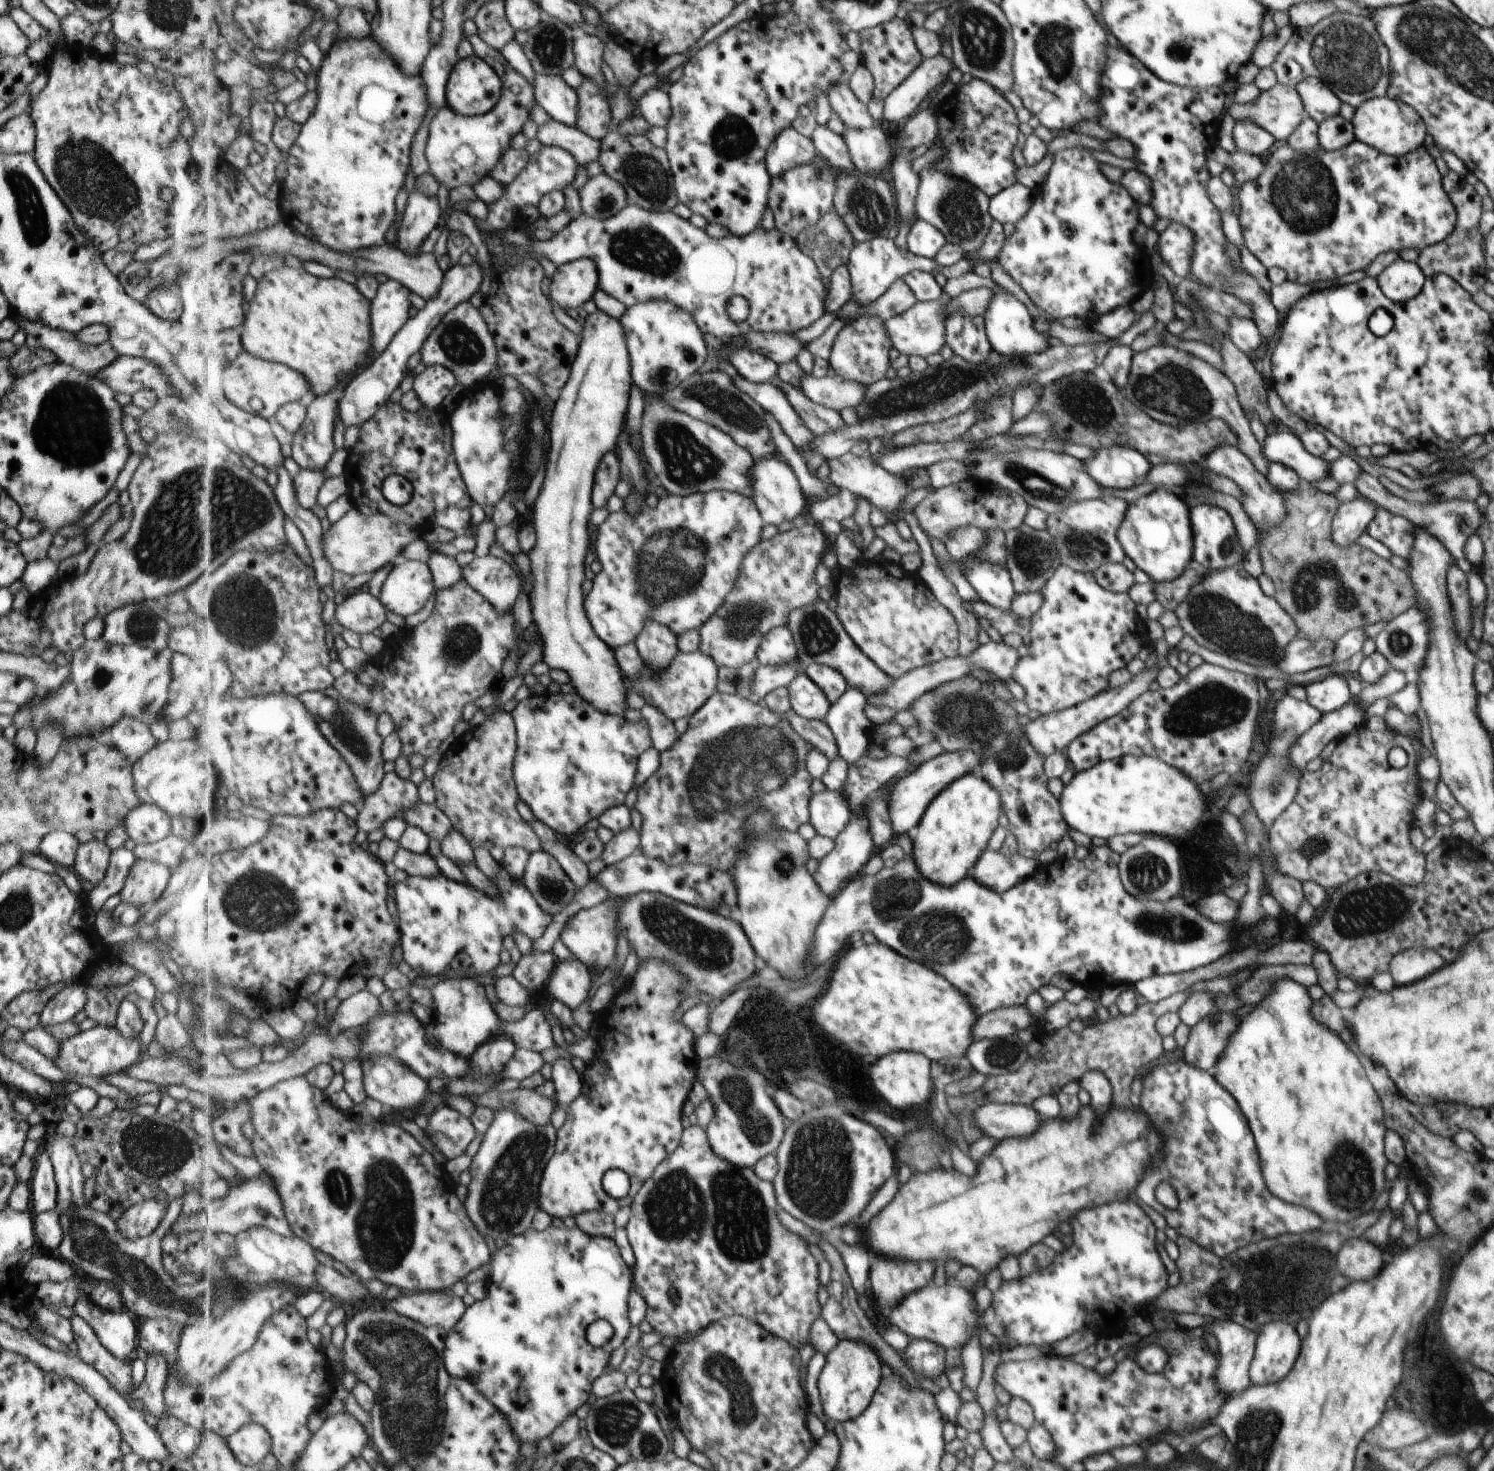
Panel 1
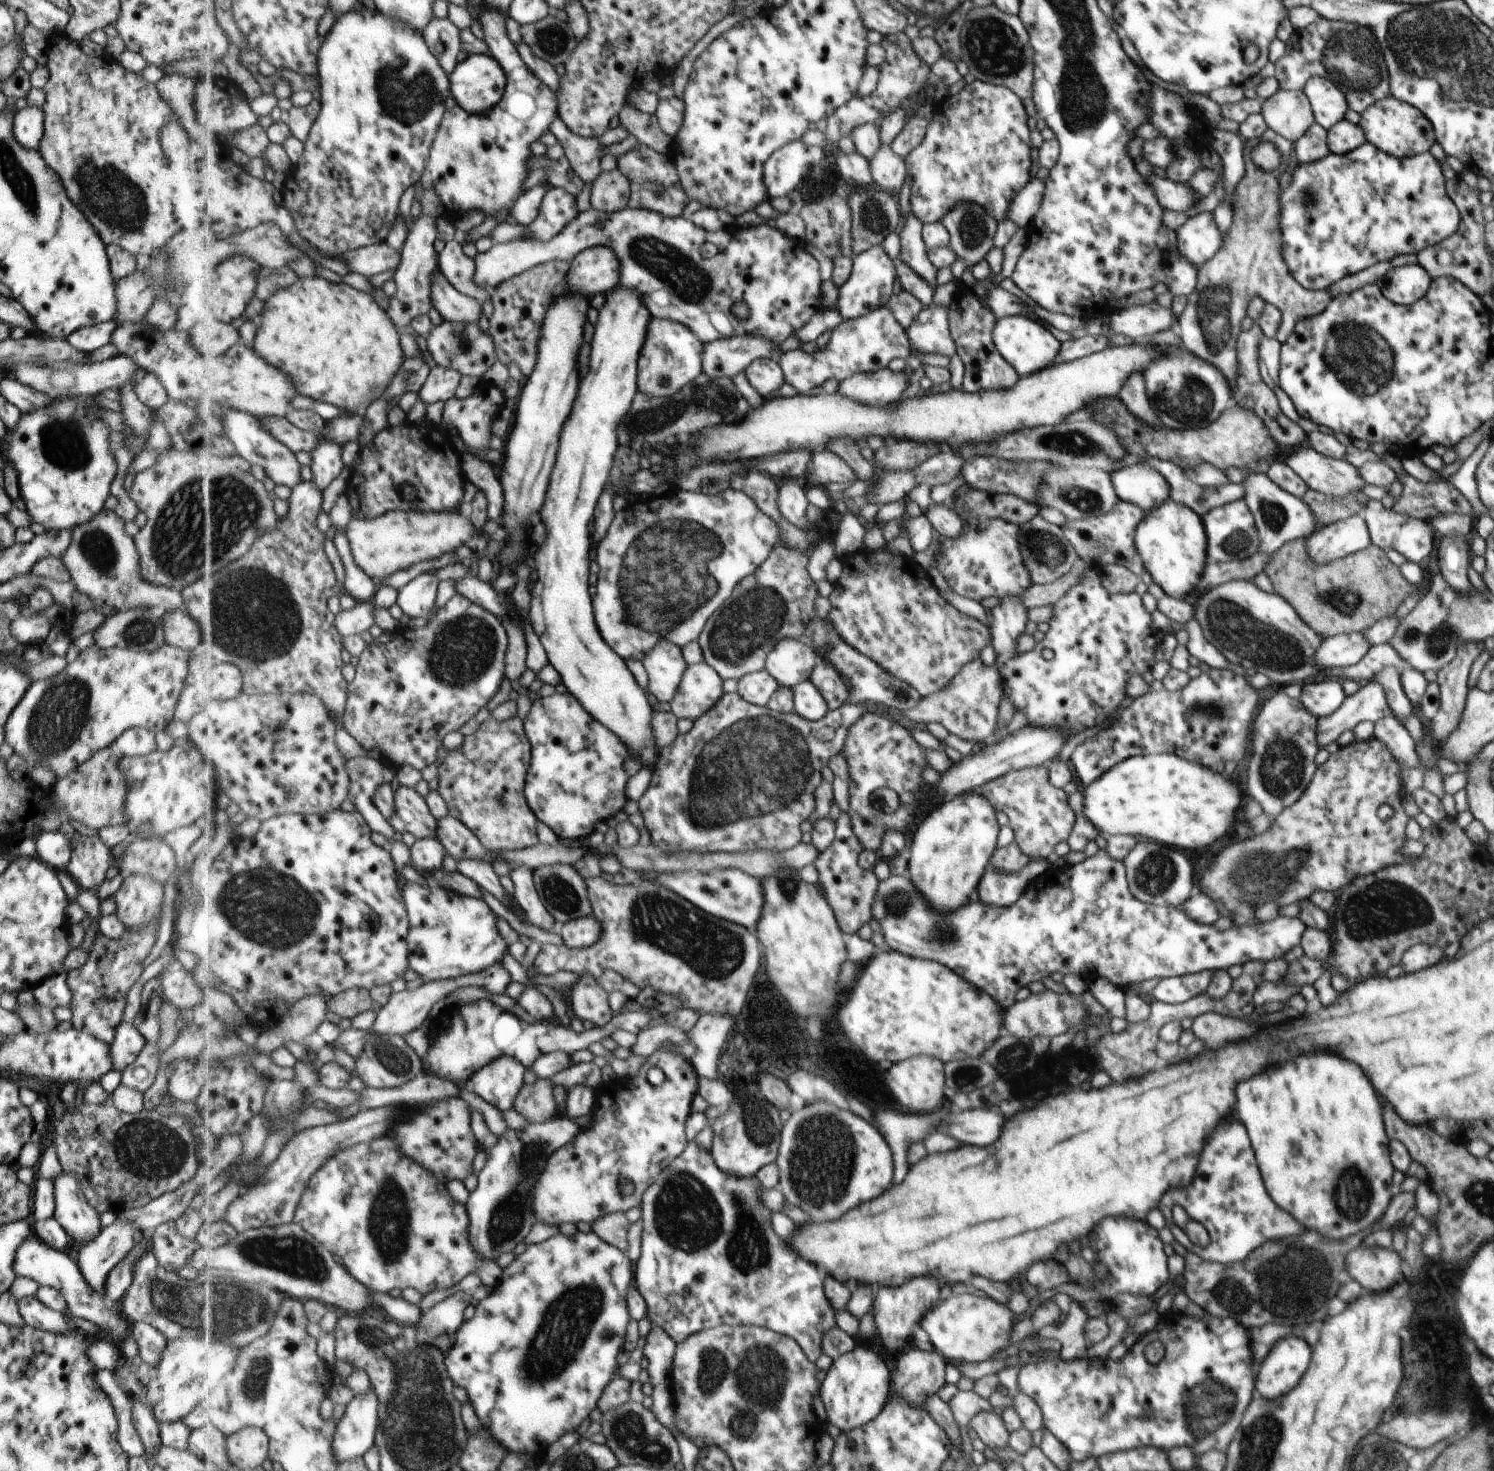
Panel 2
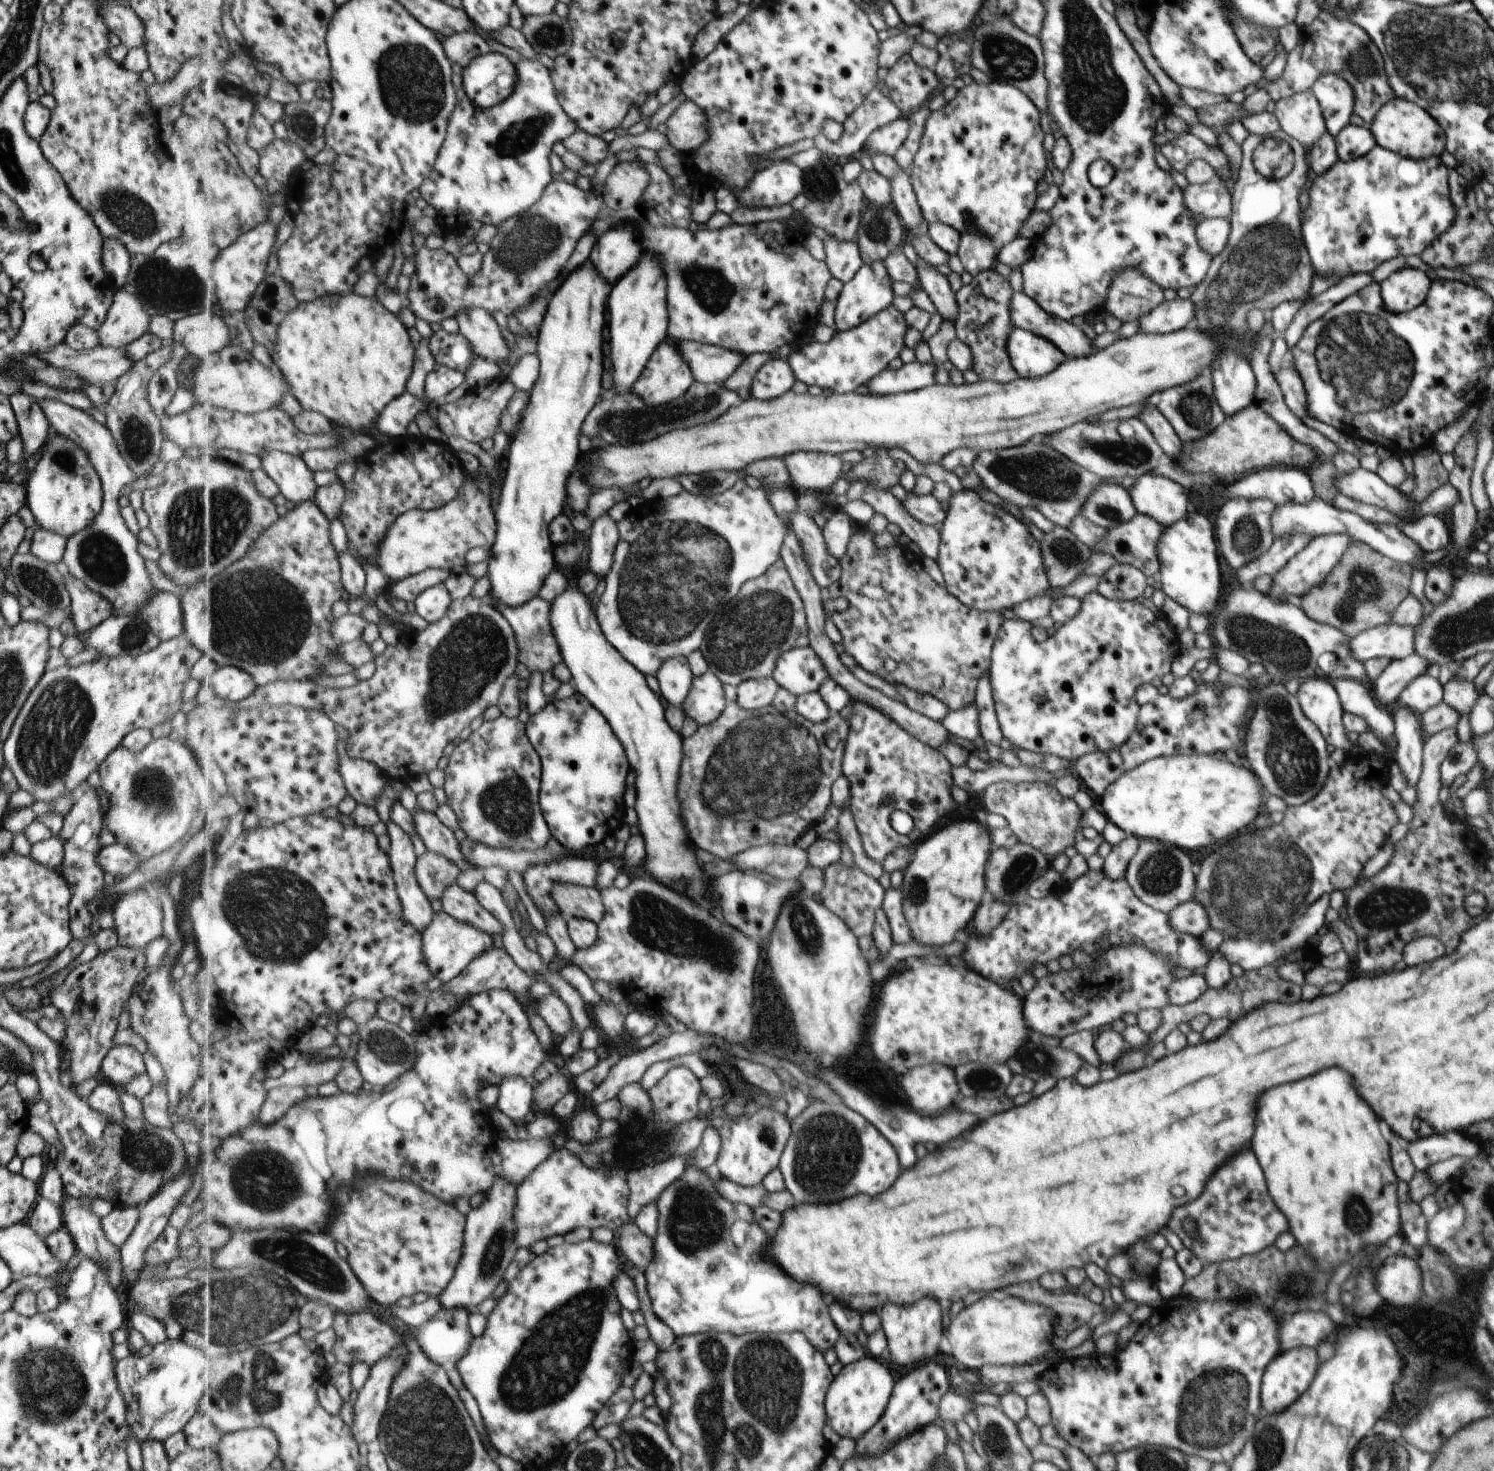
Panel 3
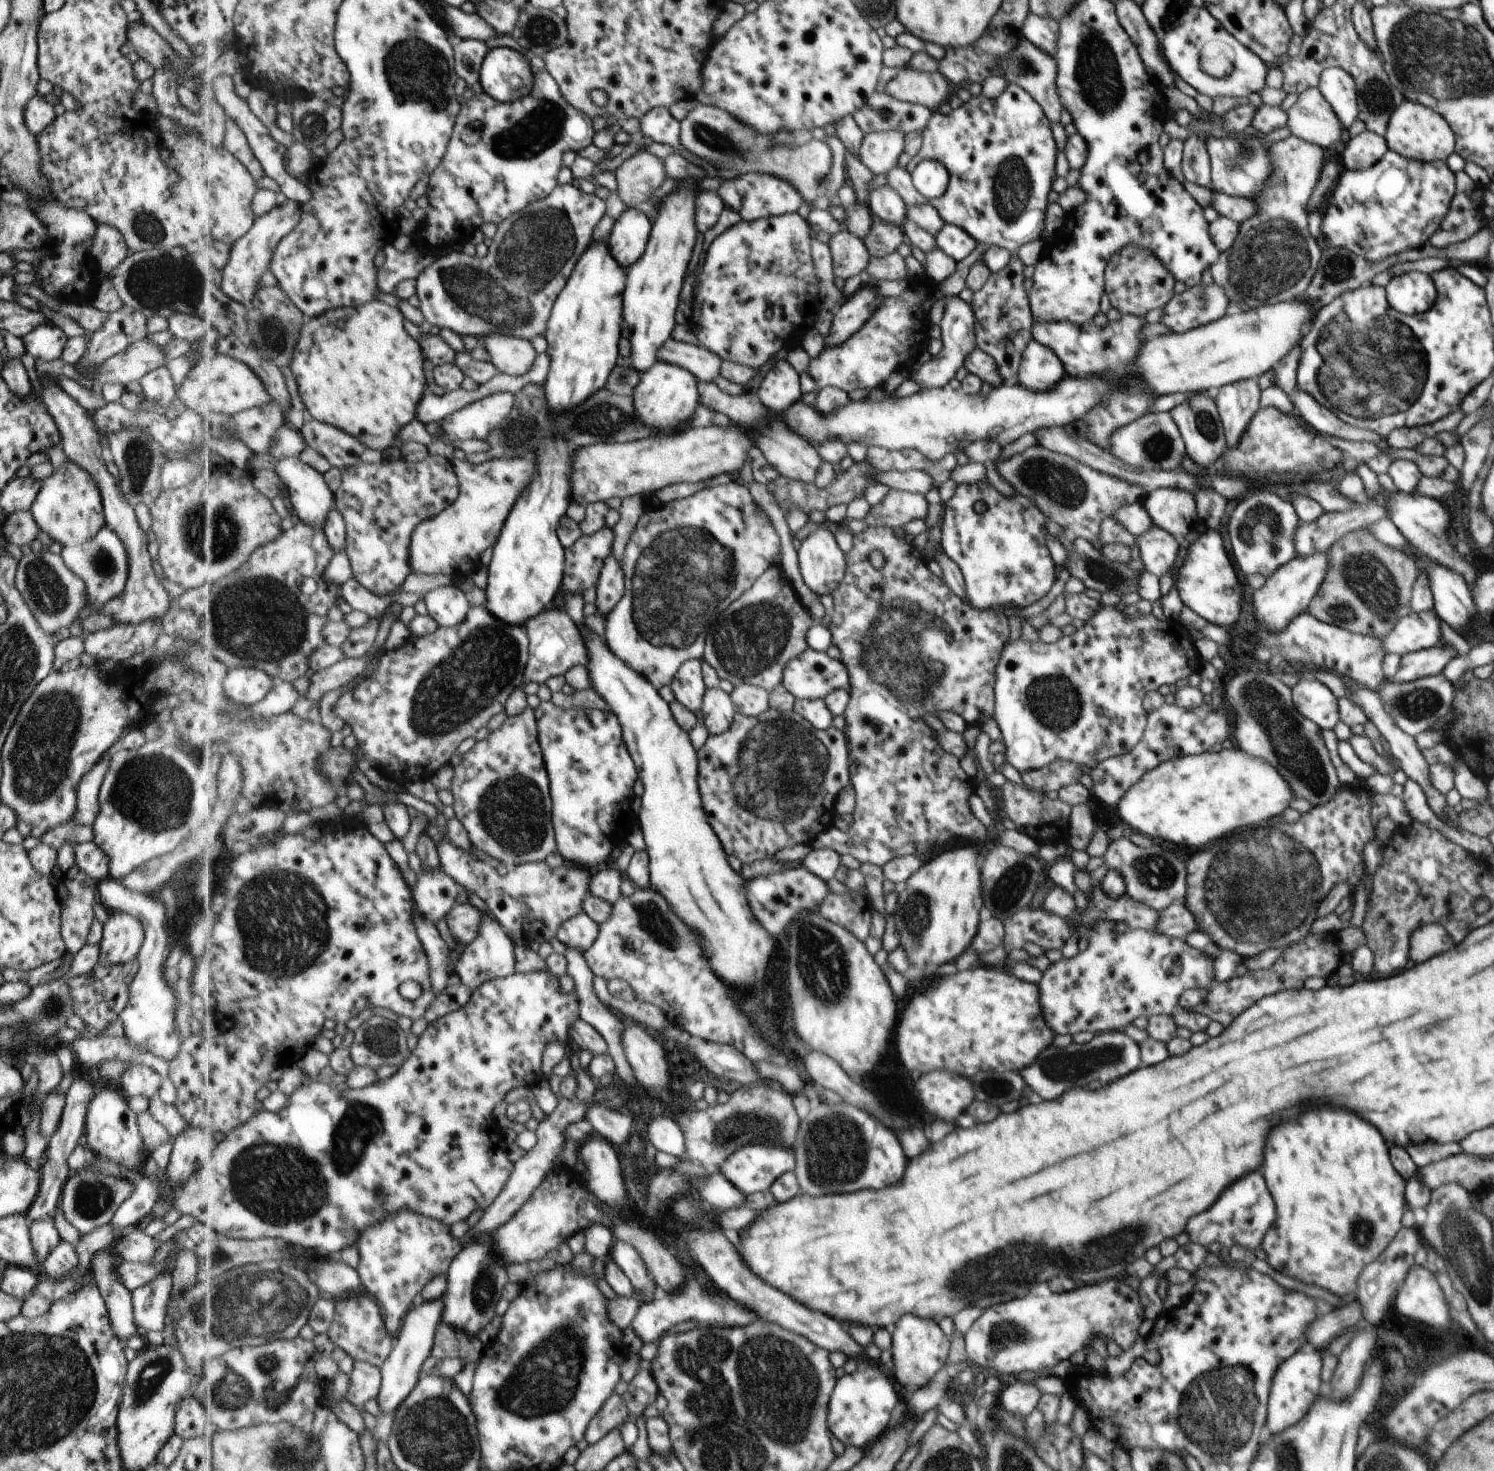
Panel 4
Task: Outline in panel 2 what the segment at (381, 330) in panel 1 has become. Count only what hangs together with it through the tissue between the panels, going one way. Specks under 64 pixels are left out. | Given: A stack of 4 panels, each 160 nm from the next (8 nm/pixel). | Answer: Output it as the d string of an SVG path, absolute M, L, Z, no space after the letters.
M419 214L412 220L413 227L411 232L407 234L407 239L402 246L401 261L394 277L397 292L394 298L390 300L390 307L386 310L398 328L411 324L416 316L421 316L423 313L429 314L433 308L436 308L433 296L434 277L441 272L440 253L435 248L435 241L437 240L435 219L425 216L425 214Z

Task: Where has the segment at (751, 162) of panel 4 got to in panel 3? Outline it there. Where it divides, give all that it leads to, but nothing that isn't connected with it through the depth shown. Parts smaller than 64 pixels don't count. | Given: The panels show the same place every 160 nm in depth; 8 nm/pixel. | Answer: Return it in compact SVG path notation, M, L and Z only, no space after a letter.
M686 99L668 117L667 140L680 151L695 152L709 138L709 116L693 102Z

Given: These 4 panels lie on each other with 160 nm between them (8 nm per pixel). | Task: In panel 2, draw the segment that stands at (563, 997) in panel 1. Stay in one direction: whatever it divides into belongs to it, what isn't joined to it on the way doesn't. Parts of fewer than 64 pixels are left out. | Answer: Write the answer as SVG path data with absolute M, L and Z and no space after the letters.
M581 975L580 980L569 992L568 1011L583 1020L604 1027L615 1018L609 1006L609 993L591 975Z

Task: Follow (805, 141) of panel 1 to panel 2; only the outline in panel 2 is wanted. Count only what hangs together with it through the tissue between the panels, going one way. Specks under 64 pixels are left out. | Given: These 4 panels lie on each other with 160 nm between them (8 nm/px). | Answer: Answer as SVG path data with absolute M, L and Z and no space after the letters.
M803 140L791 141L776 150L765 164L764 182L769 198L793 195L811 166L823 160L825 150L809 146Z

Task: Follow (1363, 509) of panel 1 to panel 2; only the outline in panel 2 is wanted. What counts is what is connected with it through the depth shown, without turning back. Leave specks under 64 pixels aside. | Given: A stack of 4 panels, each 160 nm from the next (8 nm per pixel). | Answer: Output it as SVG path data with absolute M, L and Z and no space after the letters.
M1362 514L1321 526L1305 538L1304 542L1306 556L1320 565L1366 549L1371 544Z

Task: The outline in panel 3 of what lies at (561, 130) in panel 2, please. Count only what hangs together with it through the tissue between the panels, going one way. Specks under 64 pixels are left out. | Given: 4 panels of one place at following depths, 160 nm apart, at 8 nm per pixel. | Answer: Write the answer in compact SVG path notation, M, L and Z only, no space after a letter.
M583 130L571 134L569 138L563 140L562 144L567 152L579 156L586 165L594 167L597 167L599 162L602 162L608 154L611 154L608 146L609 142L603 141L600 137L587 134Z

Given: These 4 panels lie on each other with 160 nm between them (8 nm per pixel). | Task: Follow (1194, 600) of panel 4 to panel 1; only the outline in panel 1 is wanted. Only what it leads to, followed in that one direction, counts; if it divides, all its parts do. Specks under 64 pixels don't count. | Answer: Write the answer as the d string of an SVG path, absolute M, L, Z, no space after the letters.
M1165 488L1128 504L1124 520L1116 537L1136 568L1147 574L1154 583L1174 581L1192 565L1192 546L1195 540L1190 522L1190 509L1182 499Z

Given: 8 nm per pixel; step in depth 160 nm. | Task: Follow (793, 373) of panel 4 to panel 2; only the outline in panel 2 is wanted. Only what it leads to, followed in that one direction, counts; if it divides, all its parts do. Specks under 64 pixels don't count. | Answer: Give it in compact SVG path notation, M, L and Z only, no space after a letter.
M764 358L753 362L745 370L748 382L764 399L787 384L781 362L776 358Z

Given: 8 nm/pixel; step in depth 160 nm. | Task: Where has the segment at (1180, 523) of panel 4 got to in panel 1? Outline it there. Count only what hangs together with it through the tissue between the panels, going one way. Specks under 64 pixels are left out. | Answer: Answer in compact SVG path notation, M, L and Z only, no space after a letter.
M1123 443L1093 451L1093 458L1083 461L1084 467L1086 473L1102 488L1123 490L1146 482L1152 465L1138 451Z

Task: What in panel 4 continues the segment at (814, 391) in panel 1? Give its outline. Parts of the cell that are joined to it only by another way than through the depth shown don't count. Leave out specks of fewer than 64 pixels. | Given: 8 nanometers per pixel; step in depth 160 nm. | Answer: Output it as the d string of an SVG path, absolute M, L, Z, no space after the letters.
M942 296L945 300L945 310L939 322L941 329L941 351L936 356L931 356L928 362L916 370L909 369L909 380L921 389L935 389L945 387L945 384L955 376L955 372L963 366L963 360L971 350L976 348L974 337L975 318L971 307L965 304L958 296Z

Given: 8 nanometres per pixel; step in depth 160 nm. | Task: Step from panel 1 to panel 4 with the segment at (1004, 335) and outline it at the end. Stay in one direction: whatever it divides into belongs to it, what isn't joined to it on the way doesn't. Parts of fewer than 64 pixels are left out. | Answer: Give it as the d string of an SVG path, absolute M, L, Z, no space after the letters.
M1035 340L1027 342L1019 358L1018 384L1033 392L1045 392L1053 388L1064 373L1065 368L1053 351Z

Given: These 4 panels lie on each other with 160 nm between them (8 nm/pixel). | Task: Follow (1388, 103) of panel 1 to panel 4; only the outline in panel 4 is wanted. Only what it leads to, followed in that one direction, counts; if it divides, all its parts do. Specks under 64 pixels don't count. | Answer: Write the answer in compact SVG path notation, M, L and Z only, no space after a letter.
M1405 99L1391 112L1383 140L1388 150L1404 158L1419 162L1434 162L1445 161L1453 152L1455 134L1450 129L1450 124L1437 112Z

